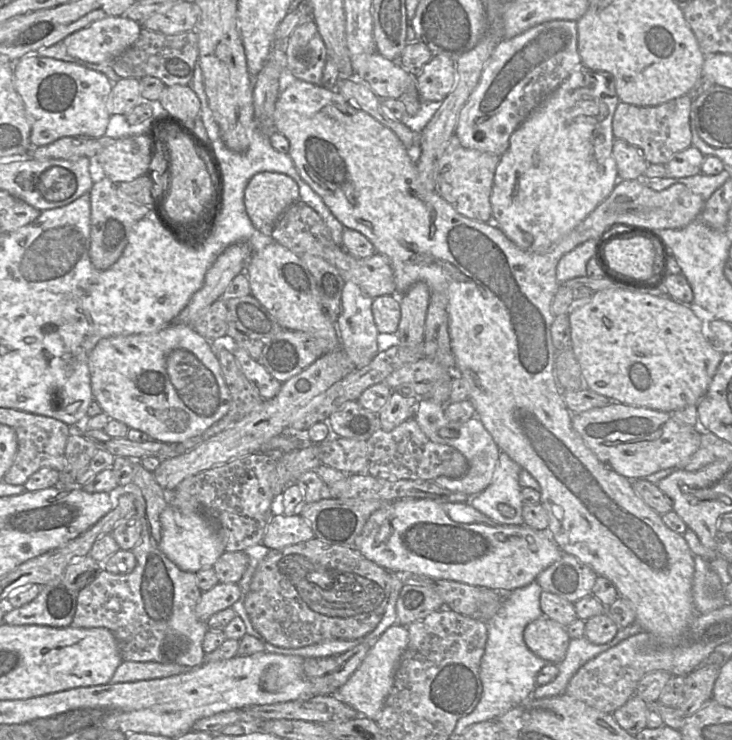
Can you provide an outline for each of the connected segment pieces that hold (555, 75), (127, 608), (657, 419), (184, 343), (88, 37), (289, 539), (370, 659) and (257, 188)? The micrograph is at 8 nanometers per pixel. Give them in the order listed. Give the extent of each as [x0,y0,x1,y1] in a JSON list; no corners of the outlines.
[[455,20,582,157],[70,461,208,669],[572,402,701,480],[88,323,231,443],[61,16,143,64],[261,513,314,549],[336,622,409,720],[244,172,299,236]]

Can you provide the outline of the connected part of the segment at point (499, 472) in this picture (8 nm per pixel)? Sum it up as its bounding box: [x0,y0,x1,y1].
[469,452,523,525]

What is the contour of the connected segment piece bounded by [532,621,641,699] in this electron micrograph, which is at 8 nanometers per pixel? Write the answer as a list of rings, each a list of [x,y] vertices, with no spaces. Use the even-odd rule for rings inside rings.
[[[635,621],[631,625],[619,629],[615,637],[605,644],[593,644],[584,636],[570,639],[564,658],[557,664],[558,675],[548,684],[536,686],[532,698],[541,699],[564,693],[570,679],[586,662],[639,631],[641,631],[641,627]]]

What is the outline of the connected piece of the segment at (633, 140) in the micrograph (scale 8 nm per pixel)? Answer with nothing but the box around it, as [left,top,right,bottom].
[612,95,692,164]

